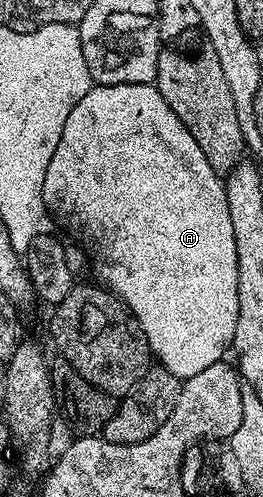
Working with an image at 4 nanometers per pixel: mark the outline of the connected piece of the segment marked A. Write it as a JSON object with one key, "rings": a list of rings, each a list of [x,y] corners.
{"rings":[[[127,83],[126,85],[93,85],[70,109],[66,125],[62,125],[62,137],[58,137],[58,149],[46,165],[46,181],[42,181],[42,197],[49,216],[52,215],[72,235],[77,235],[88,246],[90,254],[96,258],[96,271],[100,274],[99,282],[116,298],[121,299],[132,316],[140,322],[144,336],[159,366],[165,367],[181,381],[210,369],[210,365],[221,362],[229,354],[234,333],[238,325],[238,249],[234,245],[234,225],[230,225],[230,205],[224,192],[225,180],[206,161],[198,141],[190,137],[190,129],[178,121],[178,113],[166,105],[162,93],[152,83]]]}

